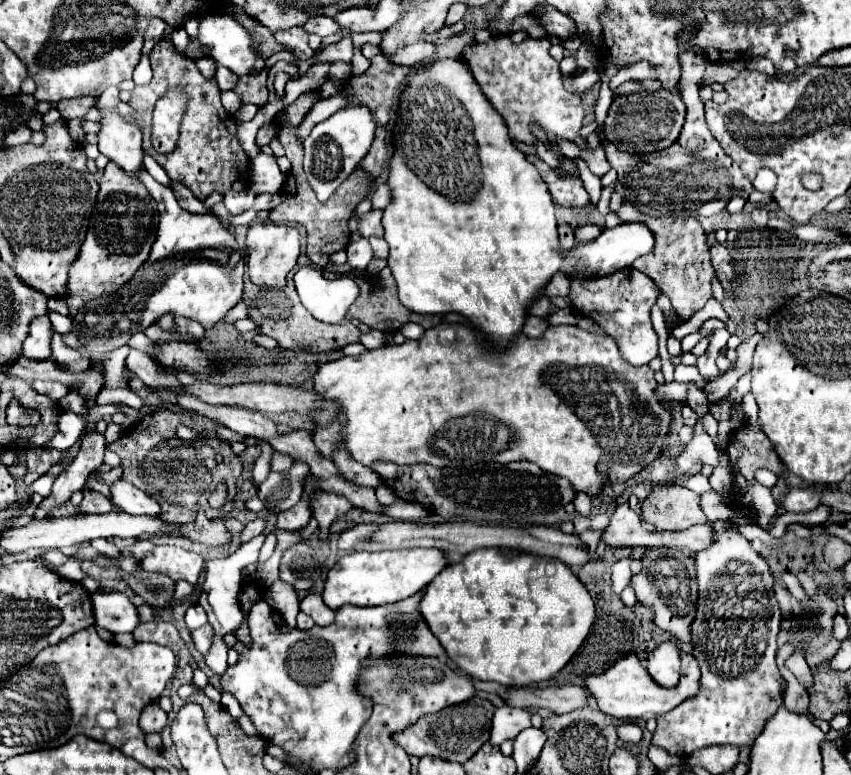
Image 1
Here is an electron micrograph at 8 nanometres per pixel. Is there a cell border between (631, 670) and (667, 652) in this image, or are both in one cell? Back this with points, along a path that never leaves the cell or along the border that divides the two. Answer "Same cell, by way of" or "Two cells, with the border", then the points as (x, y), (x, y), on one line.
Two cells, with the border (645, 665), (648, 673), (652, 676), (652, 679), (656, 680), (658, 685), (667, 688), (676, 687), (681, 677), (681, 652)

